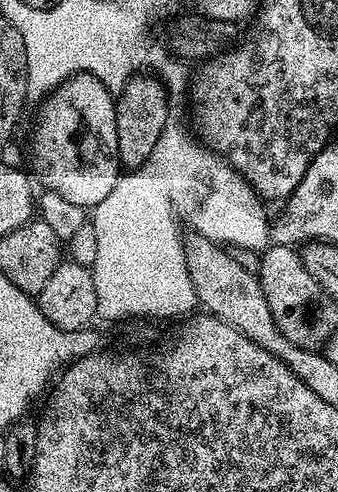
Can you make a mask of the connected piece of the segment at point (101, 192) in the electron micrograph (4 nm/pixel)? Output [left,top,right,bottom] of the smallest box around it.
[31,73,121,207]

